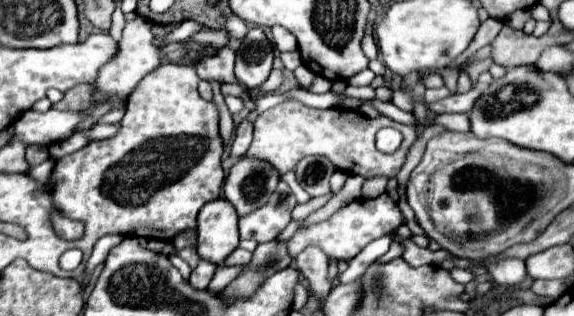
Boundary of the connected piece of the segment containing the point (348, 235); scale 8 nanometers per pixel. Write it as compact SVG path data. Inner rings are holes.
M387 193L375 197L375 199L359 199L351 201L349 205L341 207L335 215L331 215L327 221L297 229L297 233L289 239L289 255L295 257L309 245L317 245L323 249L323 253L331 259L353 259L367 243L391 235L399 225L403 225L403 213L399 209L399 203L393 201Z

